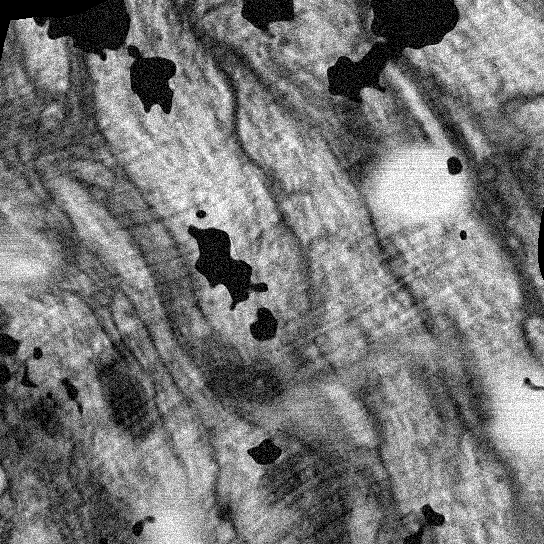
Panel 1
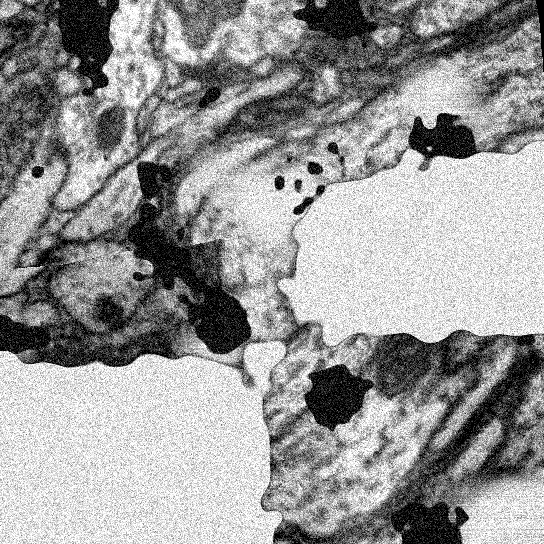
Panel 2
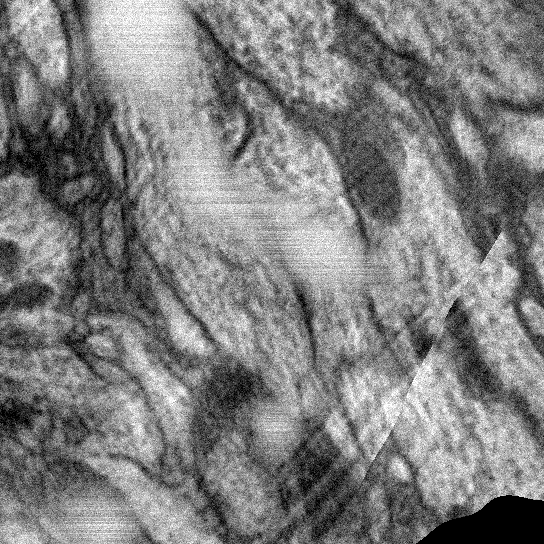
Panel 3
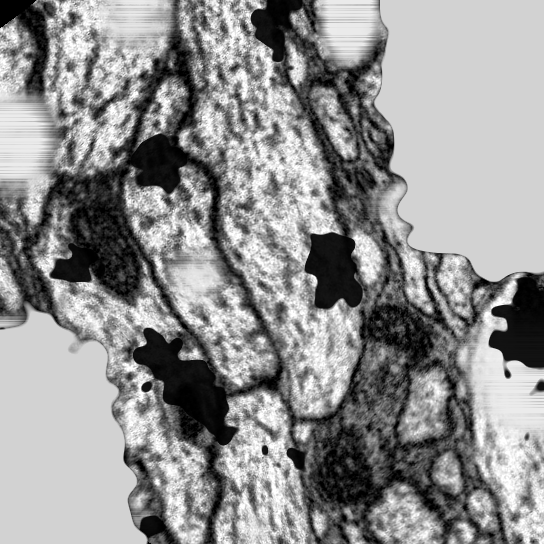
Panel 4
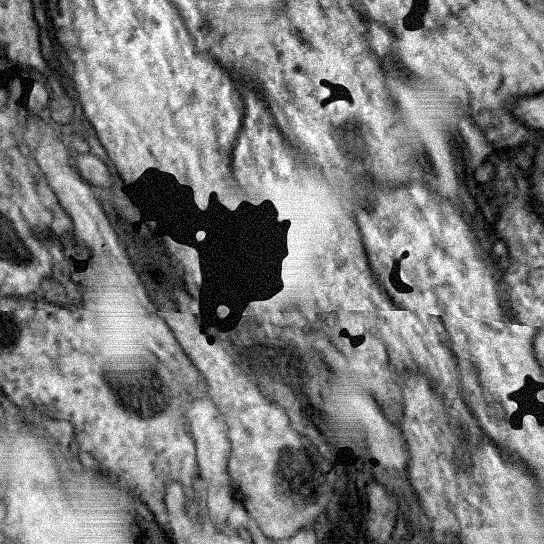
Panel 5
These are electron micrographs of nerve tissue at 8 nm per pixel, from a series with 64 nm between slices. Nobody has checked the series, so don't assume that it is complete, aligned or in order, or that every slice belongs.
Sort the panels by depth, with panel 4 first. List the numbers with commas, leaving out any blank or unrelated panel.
4, 3, 2, 1, 5

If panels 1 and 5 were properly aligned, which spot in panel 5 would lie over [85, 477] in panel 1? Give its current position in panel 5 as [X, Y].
[87, 449]

